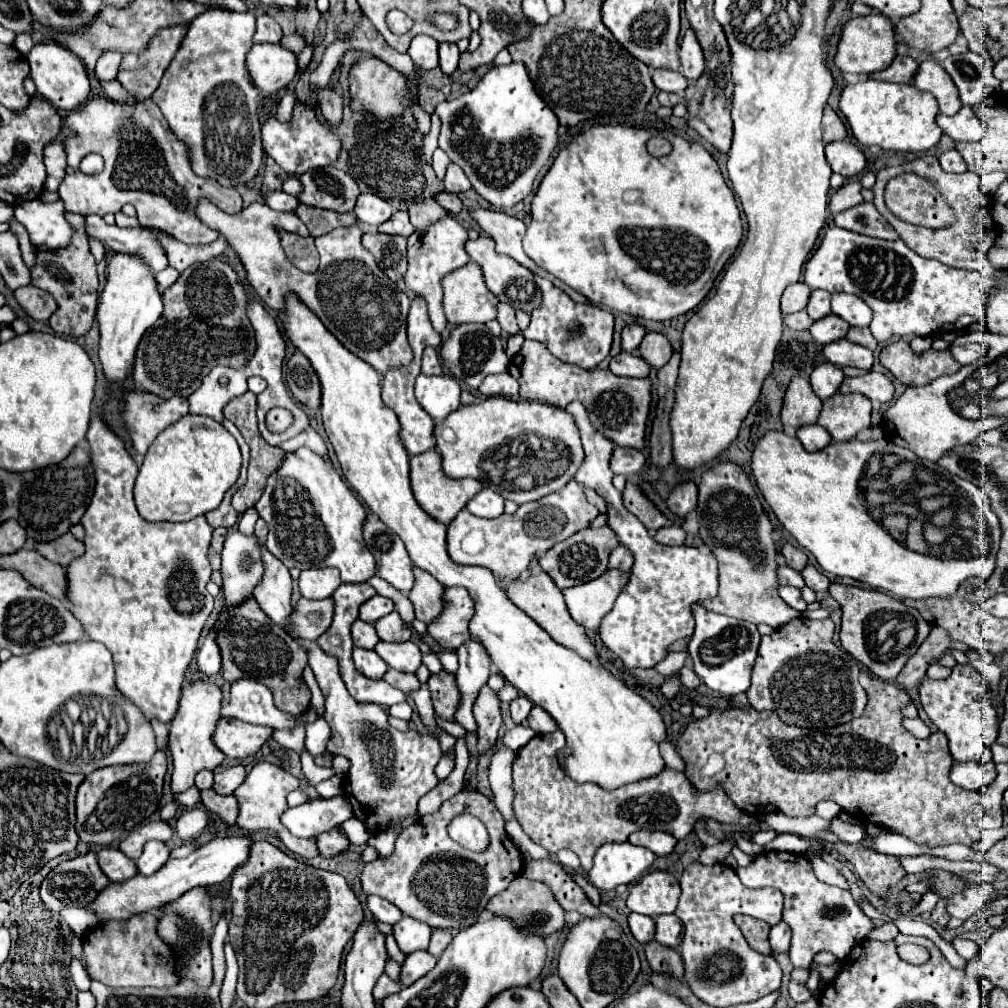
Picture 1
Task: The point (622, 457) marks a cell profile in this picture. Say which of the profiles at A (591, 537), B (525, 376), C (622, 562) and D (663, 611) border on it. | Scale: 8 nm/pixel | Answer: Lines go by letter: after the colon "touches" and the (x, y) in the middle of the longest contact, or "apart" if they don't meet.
A: apart
B: touches (628, 447)
C: apart
D: touches (608, 461)

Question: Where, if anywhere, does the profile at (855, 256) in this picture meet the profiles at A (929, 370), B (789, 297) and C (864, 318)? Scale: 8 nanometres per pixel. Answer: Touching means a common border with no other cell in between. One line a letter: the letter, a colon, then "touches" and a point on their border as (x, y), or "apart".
A: touches (893, 340)
B: touches (806, 284)
C: touches (859, 297)

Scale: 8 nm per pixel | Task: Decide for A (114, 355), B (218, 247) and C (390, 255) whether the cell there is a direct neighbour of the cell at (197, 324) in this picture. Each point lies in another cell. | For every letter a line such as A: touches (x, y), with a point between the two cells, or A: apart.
A: touches (146, 331)
B: touches (201, 261)
C: apart

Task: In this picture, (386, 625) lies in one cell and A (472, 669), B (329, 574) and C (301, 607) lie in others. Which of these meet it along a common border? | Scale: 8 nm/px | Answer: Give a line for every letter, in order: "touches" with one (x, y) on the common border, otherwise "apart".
A: apart
B: apart
C: apart

